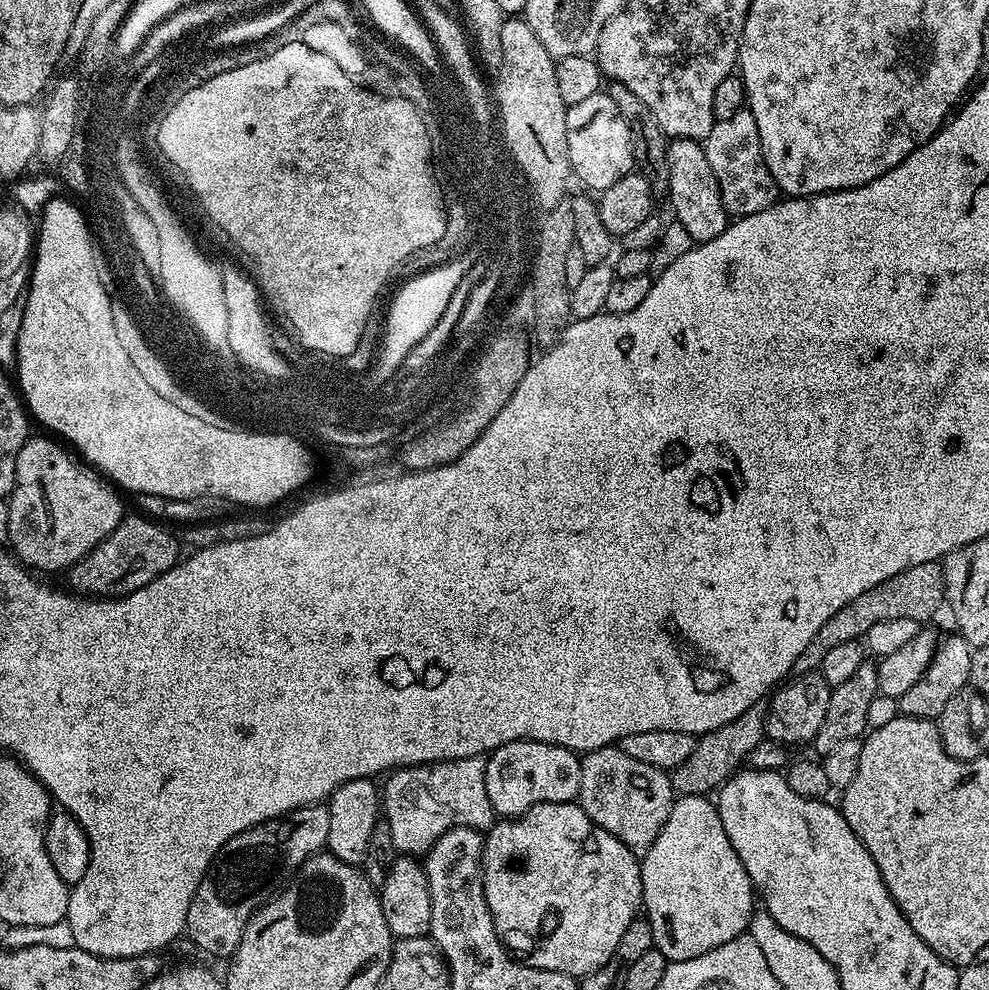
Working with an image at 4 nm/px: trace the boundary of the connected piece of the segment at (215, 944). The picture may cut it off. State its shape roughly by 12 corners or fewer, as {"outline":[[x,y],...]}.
{"outline":[[296,808],[230,838],[184,923],[230,958],[257,908],[317,852],[330,814]]}

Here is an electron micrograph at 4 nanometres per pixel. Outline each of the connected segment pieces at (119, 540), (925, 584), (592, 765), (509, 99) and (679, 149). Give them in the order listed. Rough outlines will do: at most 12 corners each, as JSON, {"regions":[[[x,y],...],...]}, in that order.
{"regions":[[[125,515],[67,569],[67,587],[125,596],[166,574],[181,541],[147,515]],[[931,560],[846,602],[798,654],[817,671],[834,646],[890,618],[927,622],[945,604],[944,565]],[[619,746],[580,756],[580,808],[632,852],[654,846],[672,777]],[[522,18],[502,22],[494,83],[508,144],[536,184],[569,191],[569,105],[556,60]],[[669,139],[666,192],[696,244],[730,217],[703,143]]]}

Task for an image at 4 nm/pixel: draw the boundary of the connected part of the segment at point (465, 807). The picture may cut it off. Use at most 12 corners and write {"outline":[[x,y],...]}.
{"outline":[[484,756],[398,768],[382,784],[397,853],[494,823]]}

